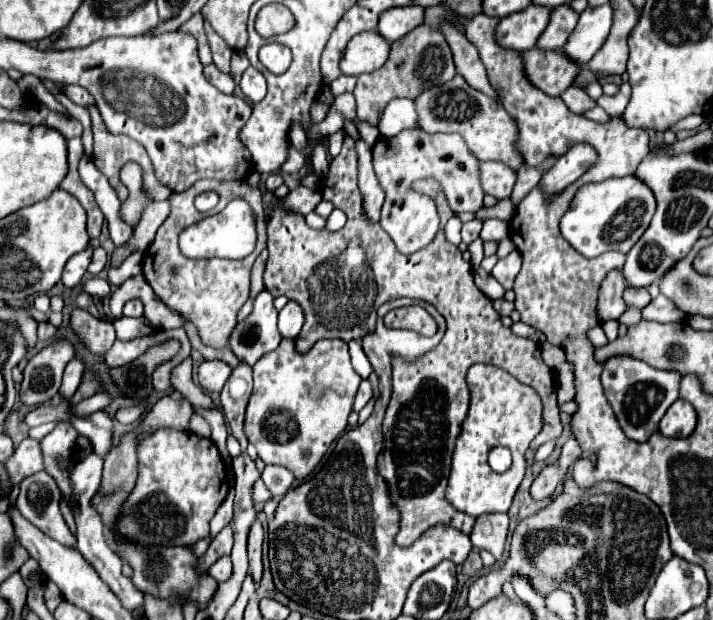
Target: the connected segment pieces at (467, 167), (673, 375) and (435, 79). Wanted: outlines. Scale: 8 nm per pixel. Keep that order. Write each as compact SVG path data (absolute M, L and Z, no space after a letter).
M405 129L395 137L381 137L373 145L373 167L387 197L381 209L379 225L395 241L401 253L415 253L425 247L439 229L439 215L431 197L411 191L411 183L417 179L433 177L439 181L445 199L455 213L475 213L483 205L483 189L477 181L479 161L465 149L461 137L447 133L425 133L423 129Z
M611 357L605 363L601 383L605 389L605 397L611 403L621 427L625 429L625 435L631 437L633 441L647 441L659 427L661 417L669 409L673 401L679 399L679 383L681 383L681 373L677 371L663 371L663 369L653 369L645 361L633 359L633 357Z
M419 25L407 37L391 45L389 61L381 69L357 77L357 87L353 91L357 99L357 119L377 125L381 107L385 107L393 97L415 99L417 93L421 93L421 89L429 89L429 85L439 85L453 77L455 77L455 63L445 37L437 27Z

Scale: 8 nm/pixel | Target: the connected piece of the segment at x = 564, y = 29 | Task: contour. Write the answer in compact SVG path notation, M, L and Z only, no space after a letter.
M569 5L555 7L553 13L551 13L551 23L547 25L545 33L539 37L537 47L541 47L541 49L561 49L561 45L565 45L569 35L573 33L577 21L579 21L579 15Z

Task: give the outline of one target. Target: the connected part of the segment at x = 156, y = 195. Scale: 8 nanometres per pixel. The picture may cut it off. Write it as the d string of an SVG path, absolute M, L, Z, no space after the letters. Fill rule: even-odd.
M87 105L87 111L89 111L91 121L93 121L93 141L95 141L95 143L93 143L93 149L95 149L95 153L93 153L93 163L97 165L97 169L99 169L101 173L105 173L105 177L109 179L109 183L113 185L113 189L117 191L117 195L119 195L123 201L125 201L125 197L127 197L127 191L123 191L123 185L121 185L121 181L119 181L119 169L121 169L121 165L125 165L127 161L137 161L137 163L143 167L143 177L145 177L145 185L149 185L149 195L151 195L155 201L167 199L167 197L169 197L169 191L165 191L165 187L159 185L157 179L153 177L153 165L151 165L151 161L149 161L149 155L145 153L145 149L143 149L137 141L133 141L131 137L109 133L95 105L93 105L93 107Z

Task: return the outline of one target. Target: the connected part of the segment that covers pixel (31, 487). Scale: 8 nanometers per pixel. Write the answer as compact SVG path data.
M39 471L29 475L19 483L17 511L31 521L37 529L41 529L47 537L63 543L75 545L75 537L71 535L63 515L61 515L61 491L49 473Z

